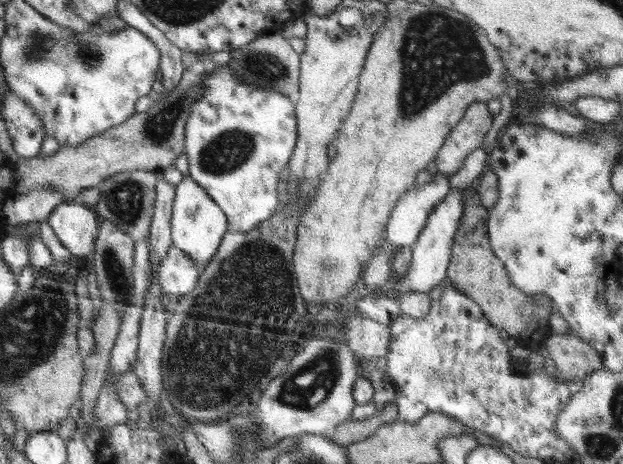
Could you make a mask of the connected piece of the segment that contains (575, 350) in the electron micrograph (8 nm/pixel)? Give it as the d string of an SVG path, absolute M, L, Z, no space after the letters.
M551 333L543 341L545 347L556 365L558 377L567 384L576 381L584 381L592 372L598 371L603 367L603 363L599 353L593 350L588 342L585 342L581 337L569 335L558 335Z

